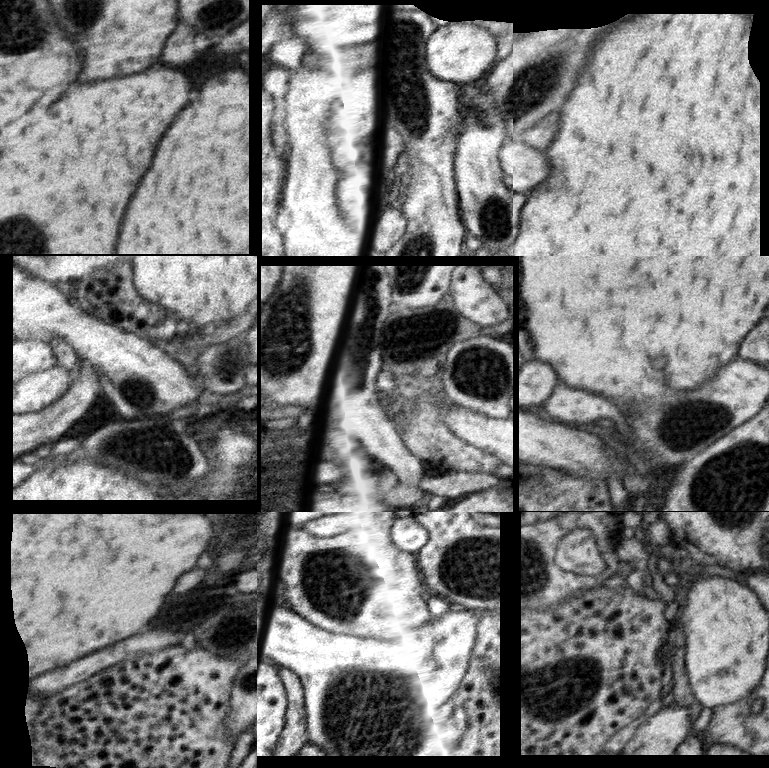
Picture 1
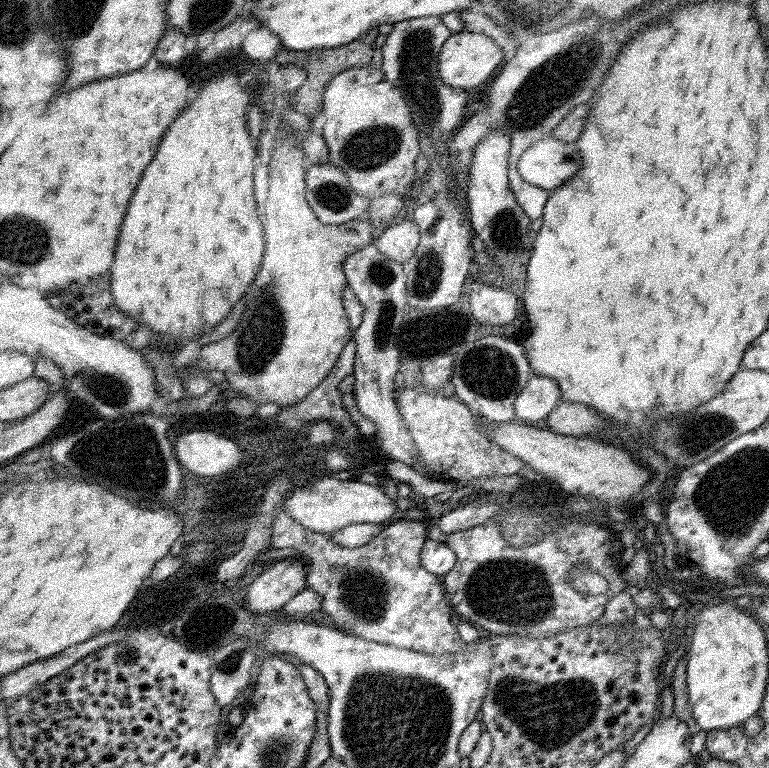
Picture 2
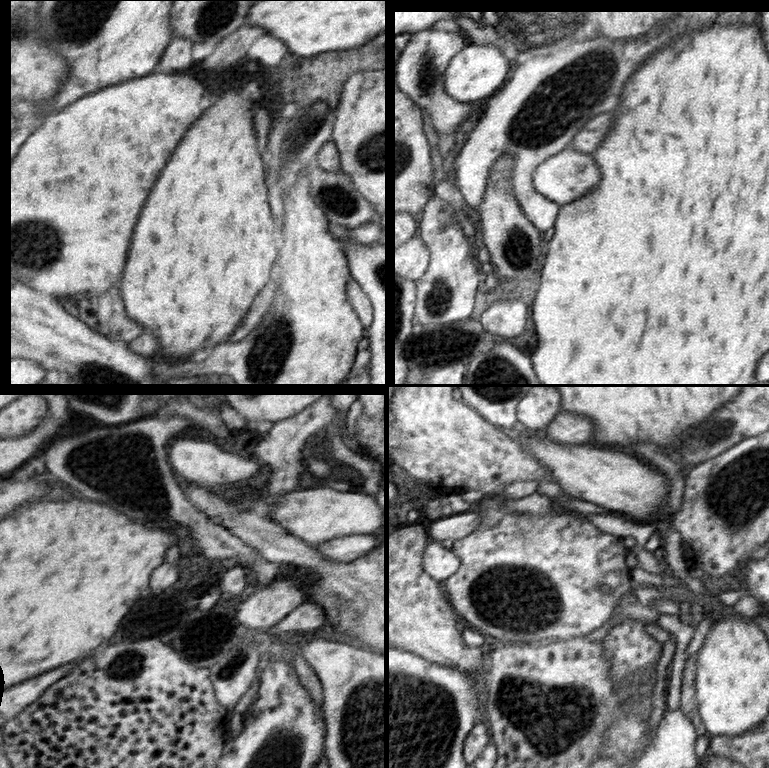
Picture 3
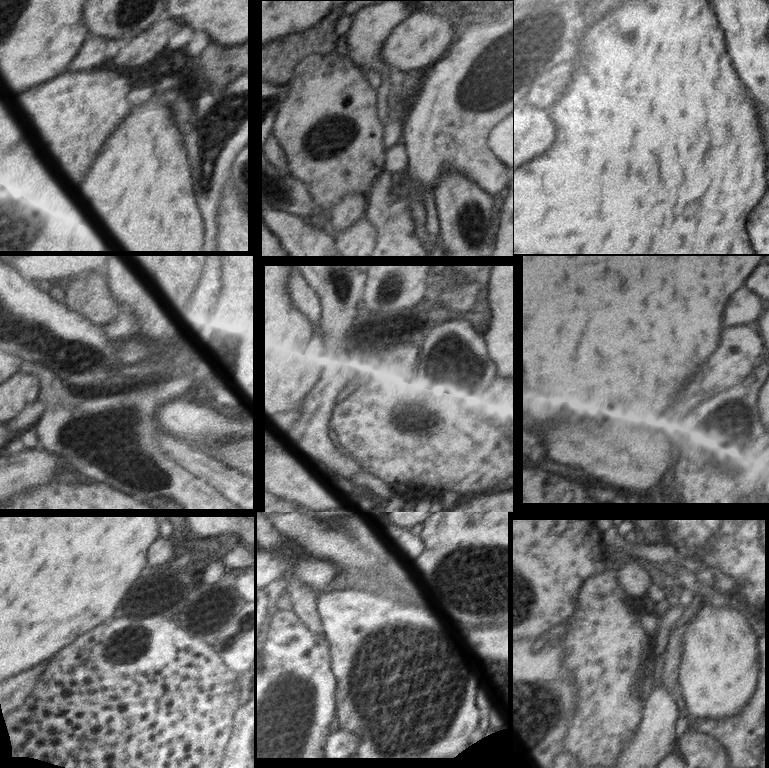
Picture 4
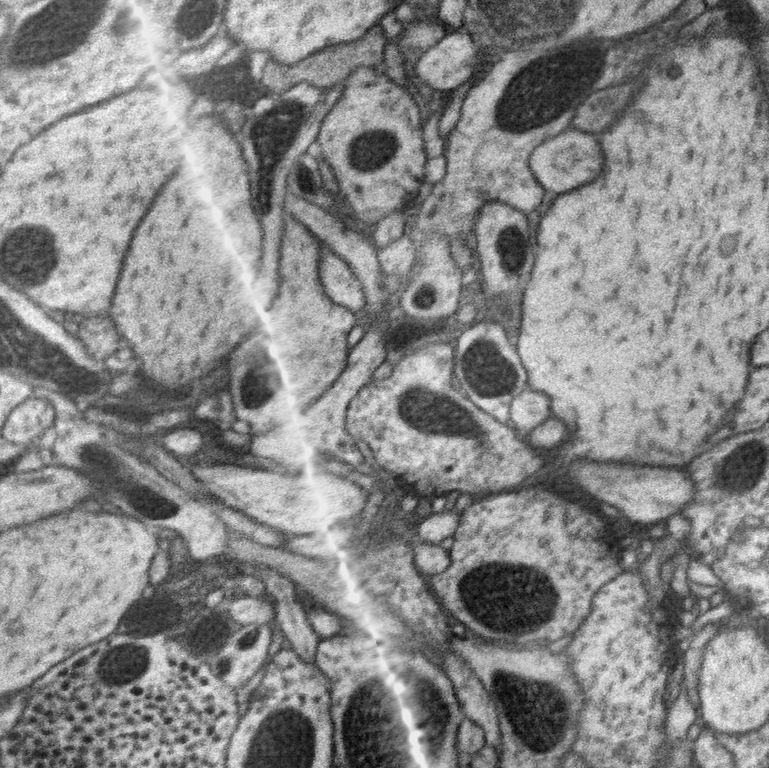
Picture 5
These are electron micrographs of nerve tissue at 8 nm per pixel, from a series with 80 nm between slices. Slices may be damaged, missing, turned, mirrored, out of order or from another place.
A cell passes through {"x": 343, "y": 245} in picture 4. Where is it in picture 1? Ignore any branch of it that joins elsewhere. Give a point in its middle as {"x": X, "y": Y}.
{"x": 391, "y": 226}

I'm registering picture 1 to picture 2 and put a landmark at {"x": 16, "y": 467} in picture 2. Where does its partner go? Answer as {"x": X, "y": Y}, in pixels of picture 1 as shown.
{"x": 35, "y": 462}

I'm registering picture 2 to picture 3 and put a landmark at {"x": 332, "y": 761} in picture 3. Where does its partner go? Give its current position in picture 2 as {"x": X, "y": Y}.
{"x": 333, "y": 750}

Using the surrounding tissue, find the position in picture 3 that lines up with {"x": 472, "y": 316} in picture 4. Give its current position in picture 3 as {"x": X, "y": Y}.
{"x": 517, "y": 338}

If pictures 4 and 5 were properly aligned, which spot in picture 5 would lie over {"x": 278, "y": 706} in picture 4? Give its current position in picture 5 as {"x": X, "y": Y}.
{"x": 275, "y": 746}

